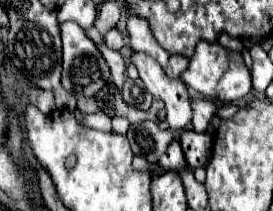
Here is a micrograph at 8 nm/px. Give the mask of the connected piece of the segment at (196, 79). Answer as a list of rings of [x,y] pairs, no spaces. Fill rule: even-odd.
[[[206,40],[198,42],[198,48],[196,48],[194,56],[190,58],[186,72],[182,74],[182,82],[186,82],[196,92],[200,92],[206,98],[212,98],[216,102],[242,100],[244,96],[248,96],[252,92],[252,76],[242,60],[242,54],[228,50],[228,48],[220,46],[218,42],[206,42]]]

